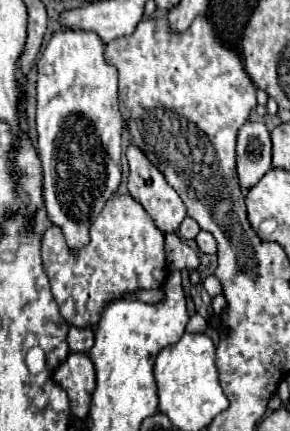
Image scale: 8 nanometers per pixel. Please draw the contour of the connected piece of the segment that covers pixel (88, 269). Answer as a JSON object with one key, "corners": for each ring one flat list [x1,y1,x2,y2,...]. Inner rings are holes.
{"corners":[[130,195,110,197,102,213,90,223,88,233,90,241,78,251,68,249,58,225,50,225,42,239,42,261,52,295,68,325,80,329,94,327,110,301,140,289,160,289,168,277,164,233,158,231,152,217]]}

